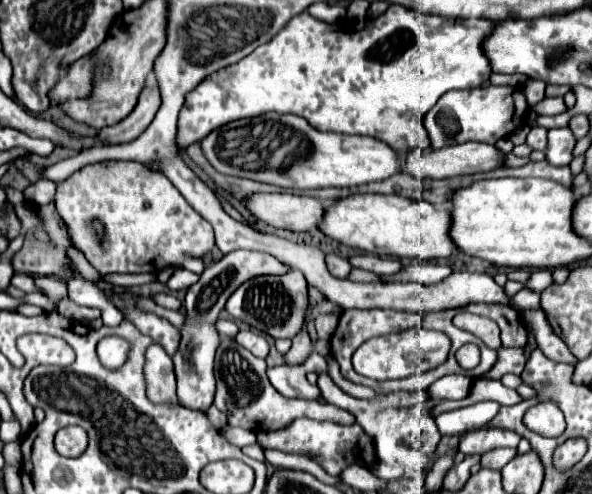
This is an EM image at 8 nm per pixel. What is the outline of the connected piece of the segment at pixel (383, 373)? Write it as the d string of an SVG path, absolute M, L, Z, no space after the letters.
M416 326L416 328L404 330L404 332L370 338L356 350L356 354L352 356L352 364L358 374L364 374L368 378L396 380L396 378L412 376L416 372L418 374L428 372L428 370L444 364L448 358L448 352L450 352L450 338L444 332Z

